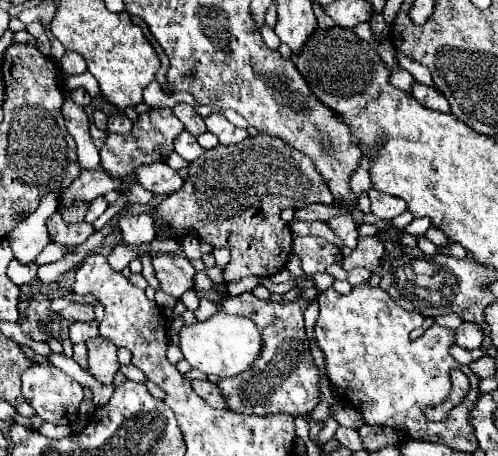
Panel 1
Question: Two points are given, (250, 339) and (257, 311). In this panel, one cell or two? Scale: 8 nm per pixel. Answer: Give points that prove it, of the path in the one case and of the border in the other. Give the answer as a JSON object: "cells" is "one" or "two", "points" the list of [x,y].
{"cells":"two","points":[[229,313],[230,315],[244,316],[252,320],[256,323],[257,328],[260,329],[262,334],[263,347],[261,348],[260,357],[250,367]]}

